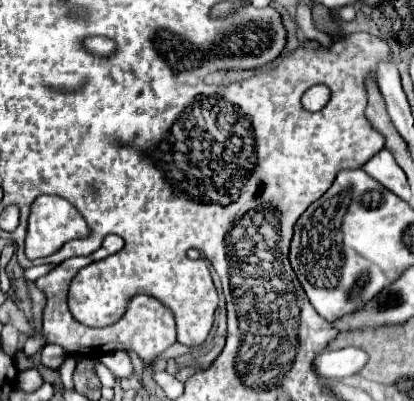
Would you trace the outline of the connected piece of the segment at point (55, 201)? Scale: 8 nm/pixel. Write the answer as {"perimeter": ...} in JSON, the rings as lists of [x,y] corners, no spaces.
{"perimeter":[[[40,195],[34,203],[32,203],[32,211],[30,211],[30,219],[28,219],[28,235],[26,235],[26,257],[28,259],[38,259],[38,257],[48,257],[50,253],[50,245],[54,243],[66,243],[70,239],[76,237],[86,237],[88,225],[84,221],[84,217],[74,209],[74,205],[70,205],[66,199],[60,197],[52,197],[52,195]]]}

